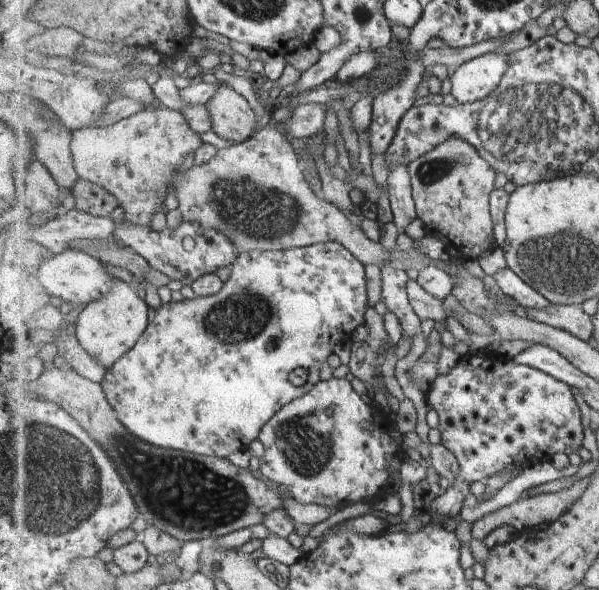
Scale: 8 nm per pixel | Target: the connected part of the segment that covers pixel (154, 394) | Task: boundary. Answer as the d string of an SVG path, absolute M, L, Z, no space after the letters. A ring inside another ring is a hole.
M338 241L276 251L241 251L236 262L231 264L231 275L224 283L222 292L217 292L214 296L196 296L190 300L164 303L158 310L150 310L150 326L144 336L140 338L134 350L120 358L112 368L107 368L107 375L101 382L108 400L116 410L117 418L132 432L133 436L138 436L144 442L166 450L182 450L202 456L223 458L232 452L244 452L252 440L259 438L263 426L279 410L282 410L286 404L290 404L292 400L310 392L321 381L320 368L334 352L334 348L340 343L349 342L356 330L365 325L364 314L372 307L368 305L364 265L358 260L357 255ZM297 367L308 371L308 379L302 386L294 386L288 380L288 374Z

